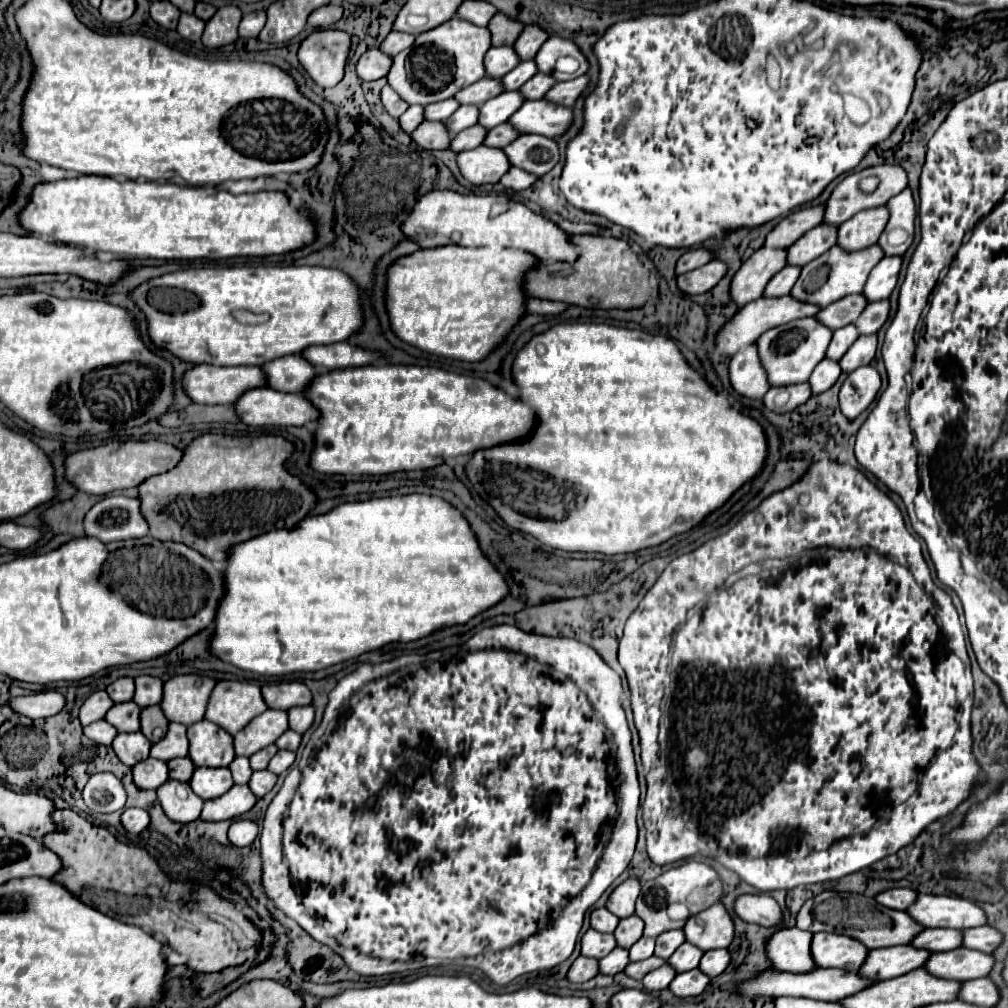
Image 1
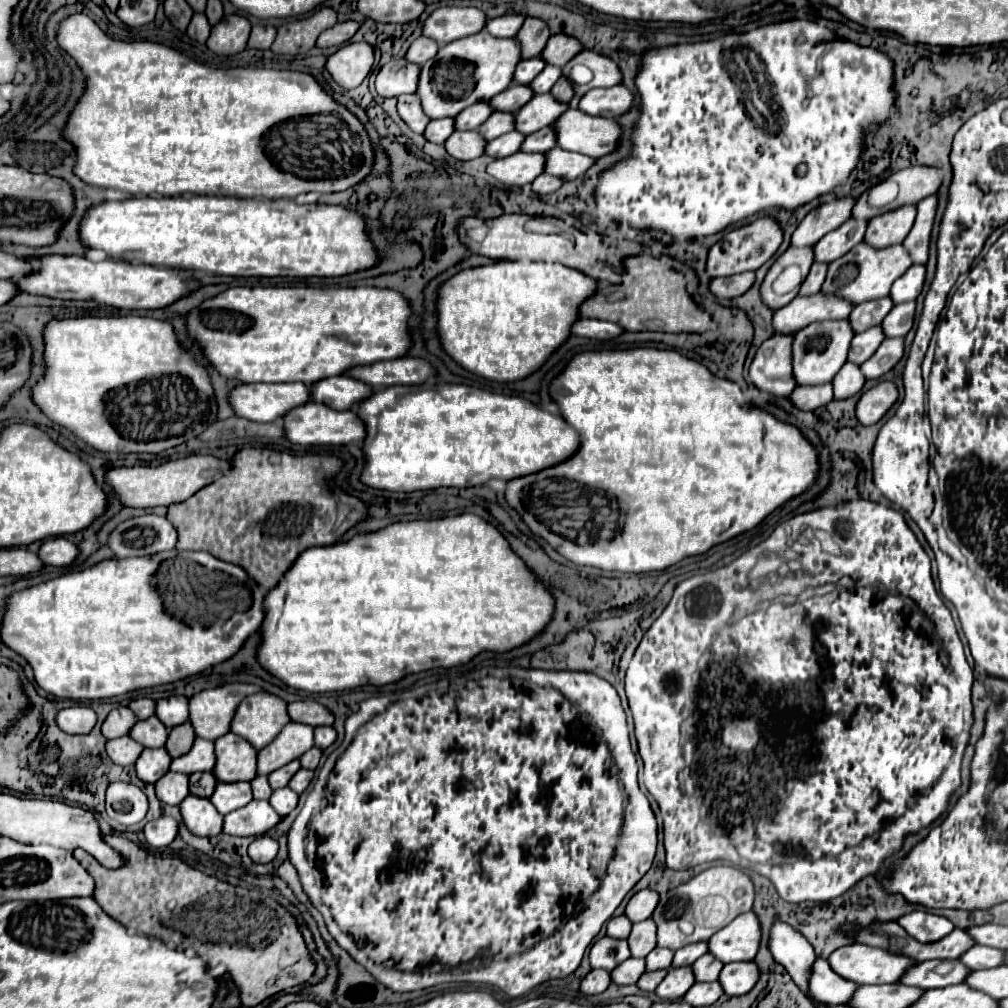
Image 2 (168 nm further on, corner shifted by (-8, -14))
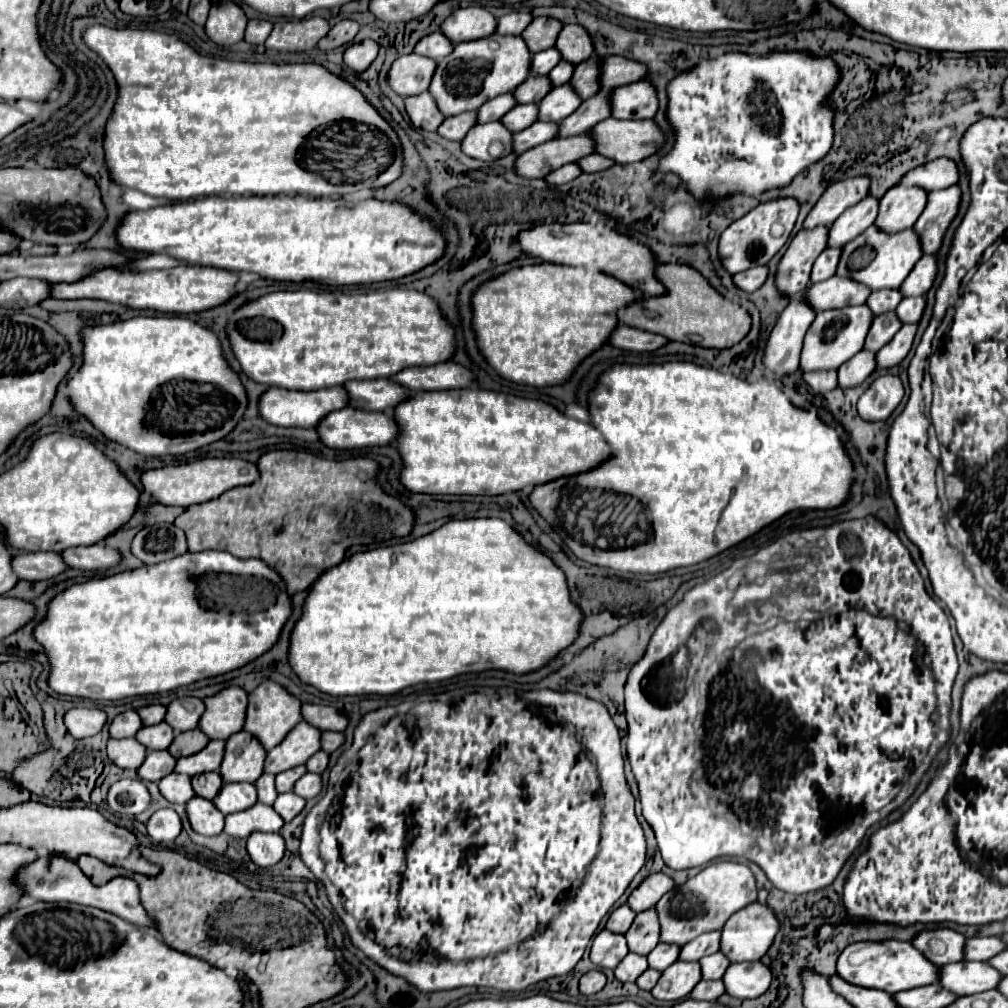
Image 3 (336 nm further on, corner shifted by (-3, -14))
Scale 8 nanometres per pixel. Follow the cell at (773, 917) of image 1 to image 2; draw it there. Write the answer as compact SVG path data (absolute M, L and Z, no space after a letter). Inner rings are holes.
M775 918L769 930L769 950L773 952L773 958L787 968L797 986L809 996L807 972L815 960L815 952L807 938L791 924Z

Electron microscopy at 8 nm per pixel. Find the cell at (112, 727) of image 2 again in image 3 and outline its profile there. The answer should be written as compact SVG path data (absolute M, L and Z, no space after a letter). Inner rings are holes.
M128 710L128 712L118 714L118 716L114 718L114 722L110 724L110 736L112 736L112 738L130 738L130 736L134 736L142 726L144 726L144 724L142 724L138 712Z

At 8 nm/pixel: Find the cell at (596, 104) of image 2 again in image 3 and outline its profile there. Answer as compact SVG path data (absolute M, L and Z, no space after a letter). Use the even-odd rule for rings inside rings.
M648 80L620 86L612 92L612 118L640 120L654 118L658 112L656 88Z

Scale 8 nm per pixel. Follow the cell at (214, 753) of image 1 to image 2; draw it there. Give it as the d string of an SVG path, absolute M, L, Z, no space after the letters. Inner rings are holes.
M225 734L215 740L215 768L213 774L219 782L239 782L255 778L257 750L235 734Z

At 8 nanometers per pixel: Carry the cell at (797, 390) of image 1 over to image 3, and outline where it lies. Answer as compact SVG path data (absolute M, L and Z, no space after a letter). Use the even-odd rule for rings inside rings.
M812 370L812 372L804 372L804 380L814 390L832 390L832 388L838 386L836 370Z

